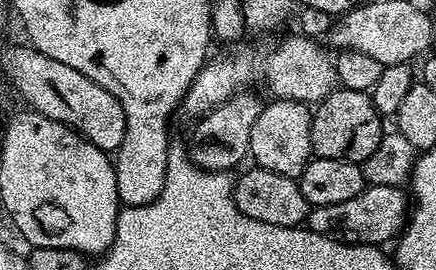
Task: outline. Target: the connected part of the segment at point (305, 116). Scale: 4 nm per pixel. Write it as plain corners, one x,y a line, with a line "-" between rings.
287,98
267,101
260,116
256,116
256,124
252,124
249,157
254,158
253,165
298,179
312,157
311,113
311,107
305,102
293,102

